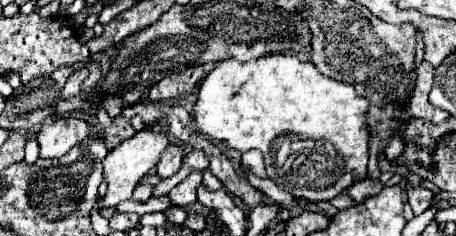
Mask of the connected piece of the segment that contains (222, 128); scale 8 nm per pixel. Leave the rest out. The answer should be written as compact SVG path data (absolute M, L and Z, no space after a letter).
M270 54L250 62L238 62L234 58L218 62L200 86L194 114L198 130L210 136L210 140L220 140L240 152L260 150L264 154L268 178L276 182L276 186L318 202L332 200L354 182L366 178L370 142L370 126L366 120L368 106L370 102L358 96L354 86L320 74L312 62L292 54Z

